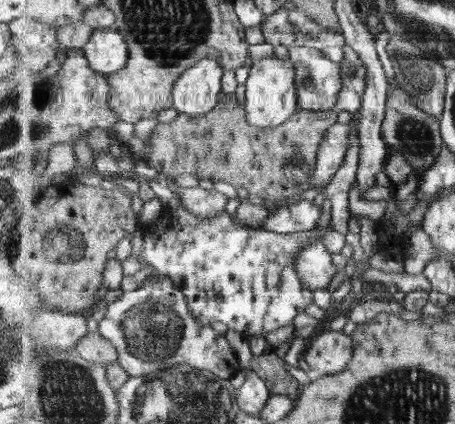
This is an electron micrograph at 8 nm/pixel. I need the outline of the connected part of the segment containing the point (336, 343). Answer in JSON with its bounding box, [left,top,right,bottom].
[304,331,354,376]

